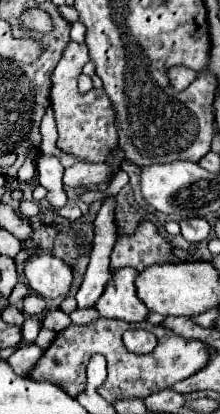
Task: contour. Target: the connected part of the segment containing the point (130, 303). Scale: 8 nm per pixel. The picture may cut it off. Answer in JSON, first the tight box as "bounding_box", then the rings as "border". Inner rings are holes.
{"bounding_box":[94,266,146,322],"border":[[[128,266],[110,272],[110,280],[106,282],[102,296],[94,304],[100,316],[118,318],[124,322],[146,320],[146,306],[142,306],[142,302],[138,302],[138,296],[134,294],[134,274],[138,272]]]}

